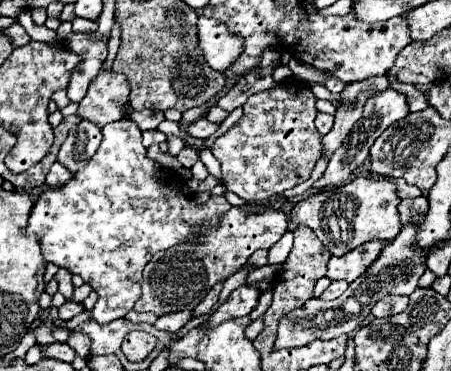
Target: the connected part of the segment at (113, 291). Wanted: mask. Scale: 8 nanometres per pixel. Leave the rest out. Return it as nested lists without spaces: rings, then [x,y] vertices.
[[[120,119],[120,121],[114,121],[114,123],[108,123],[102,127],[102,133],[104,133],[104,139],[102,139],[102,145],[100,149],[96,151],[96,155],[86,163],[84,169],[80,169],[64,187],[56,187],[56,189],[48,189],[44,191],[38,201],[34,203],[32,207],[32,213],[30,213],[30,219],[28,219],[28,231],[36,233],[38,239],[40,239],[40,245],[42,245],[42,255],[48,263],[54,263],[56,267],[62,267],[62,269],[70,269],[72,275],[80,275],[84,279],[84,283],[88,283],[96,293],[98,293],[98,301],[96,301],[96,307],[90,311],[92,313],[92,319],[96,319],[98,323],[110,323],[114,319],[120,319],[126,315],[126,311],[130,311],[134,307],[134,303],[140,299],[142,295],[142,269],[144,265],[150,261],[150,257],[158,251],[164,251],[168,247],[174,247],[178,243],[196,243],[196,237],[198,237],[198,227],[218,227],[220,223],[220,215],[224,215],[232,205],[226,201],[226,197],[210,197],[206,203],[188,203],[190,201],[190,189],[184,183],[180,183],[180,179],[176,179],[176,173],[170,171],[170,169],[164,169],[162,165],[158,165],[156,161],[148,159],[146,157],[146,147],[142,145],[142,131],[136,127],[134,121],[130,119]]]

